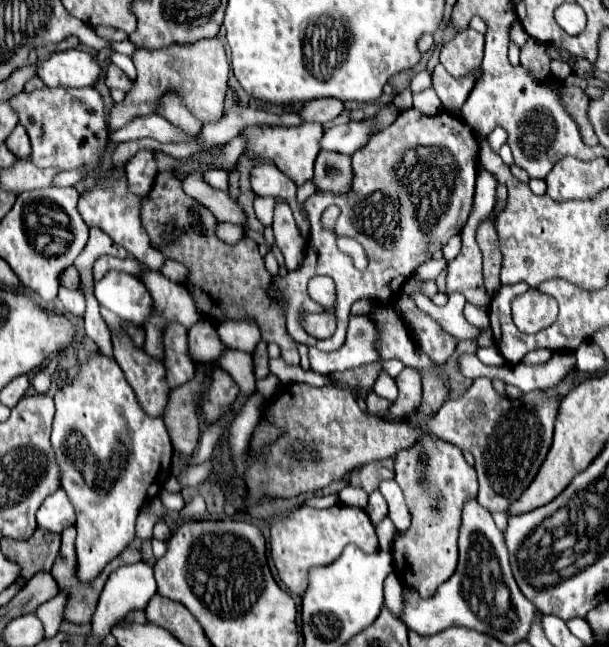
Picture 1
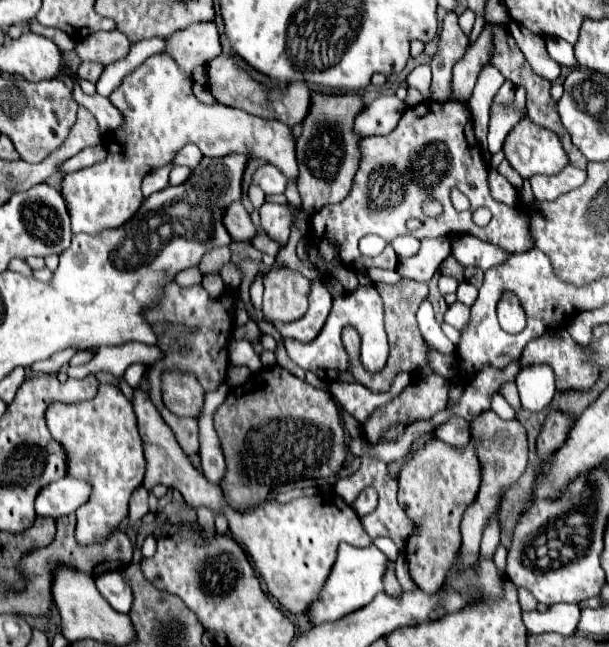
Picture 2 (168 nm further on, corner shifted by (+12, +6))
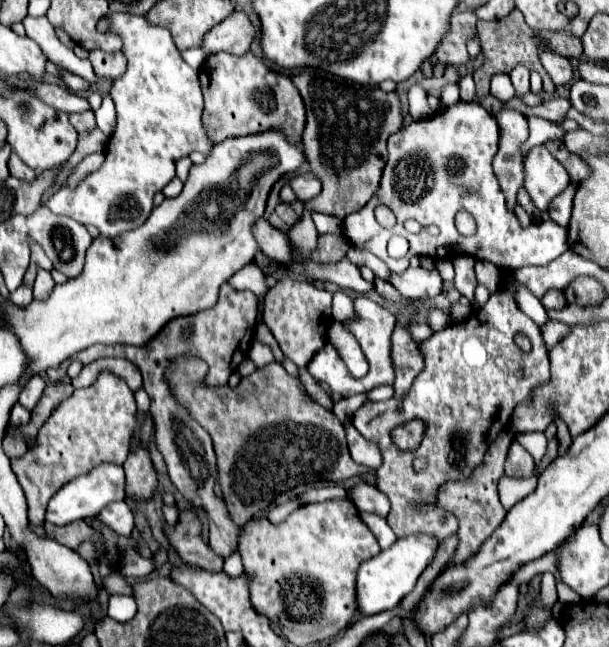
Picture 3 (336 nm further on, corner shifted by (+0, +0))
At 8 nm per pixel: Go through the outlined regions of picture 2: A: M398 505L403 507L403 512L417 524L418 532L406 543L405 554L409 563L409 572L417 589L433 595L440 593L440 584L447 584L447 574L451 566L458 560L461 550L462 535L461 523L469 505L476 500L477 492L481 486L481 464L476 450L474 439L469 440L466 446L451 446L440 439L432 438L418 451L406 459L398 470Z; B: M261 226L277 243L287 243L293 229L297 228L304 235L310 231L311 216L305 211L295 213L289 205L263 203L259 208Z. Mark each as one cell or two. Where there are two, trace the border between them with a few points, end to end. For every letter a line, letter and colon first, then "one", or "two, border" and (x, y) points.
A: one
B: one

